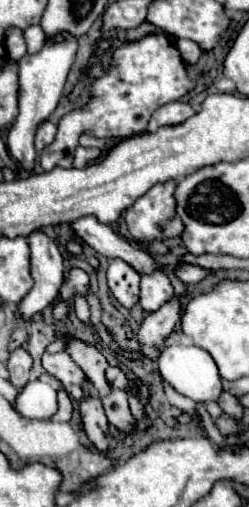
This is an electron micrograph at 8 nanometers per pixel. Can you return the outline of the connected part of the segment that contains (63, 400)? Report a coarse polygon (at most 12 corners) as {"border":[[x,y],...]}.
{"border":[[65,390],[58,391],[58,411],[52,421],[68,423],[73,405]]}

